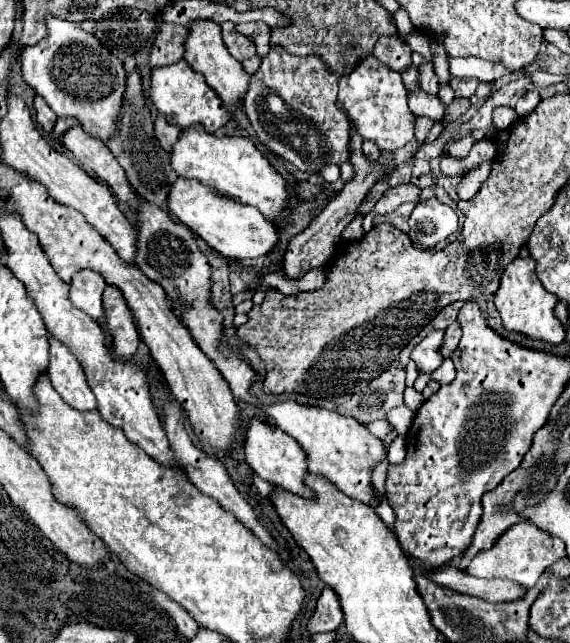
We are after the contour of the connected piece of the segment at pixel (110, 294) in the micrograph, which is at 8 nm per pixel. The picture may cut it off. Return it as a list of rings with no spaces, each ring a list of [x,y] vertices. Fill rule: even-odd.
[[[108,285],[104,289],[102,297],[102,307],[104,307],[104,317],[106,317],[106,327],[112,335],[112,351],[120,359],[130,359],[140,345],[140,337],[134,325],[134,317],[122,297],[122,293]]]

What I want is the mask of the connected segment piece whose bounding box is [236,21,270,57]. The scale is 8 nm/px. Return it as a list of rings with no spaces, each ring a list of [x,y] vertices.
[[[256,21],[256,23],[244,23],[244,25],[236,25],[236,29],[250,37],[252,43],[256,45],[256,51],[260,57],[266,57],[268,55],[268,49],[270,49],[270,27],[262,21]]]

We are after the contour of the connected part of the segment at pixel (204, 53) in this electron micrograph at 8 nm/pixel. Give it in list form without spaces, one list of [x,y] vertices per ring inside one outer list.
[[[200,19],[200,21],[192,21],[186,41],[184,41],[184,59],[188,61],[188,65],[202,73],[206,83],[220,95],[220,99],[224,101],[224,105],[228,107],[228,111],[232,111],[234,107],[240,105],[240,99],[244,99],[248,85],[250,85],[250,75],[242,69],[242,65],[228,53],[224,41],[222,41],[222,33],[220,33],[220,25],[210,21],[210,19]]]

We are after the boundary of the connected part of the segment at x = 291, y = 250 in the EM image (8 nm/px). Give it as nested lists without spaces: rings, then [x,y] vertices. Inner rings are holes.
[[[350,121],[350,131],[352,131],[352,133],[350,133],[348,151],[350,151],[350,163],[352,163],[352,167],[354,167],[354,177],[344,185],[344,189],[342,189],[334,199],[330,199],[330,201],[326,203],[324,211],[322,211],[318,217],[314,217],[314,219],[310,221],[310,225],[308,225],[302,233],[298,233],[298,235],[294,235],[294,237],[290,239],[288,249],[286,249],[286,255],[284,255],[284,263],[282,263],[288,277],[302,277],[302,275],[306,275],[306,273],[312,271],[312,269],[322,267],[322,265],[332,257],[334,245],[340,241],[340,233],[344,231],[344,227],[346,227],[346,225],[354,219],[354,215],[358,213],[358,207],[360,207],[362,199],[370,193],[370,189],[372,189],[374,183],[378,183],[380,179],[384,179],[384,175],[390,173],[388,167],[378,165],[376,161],[368,161],[368,159],[364,157],[364,153],[362,153],[362,137],[354,131],[354,123],[352,123],[352,121]]]

